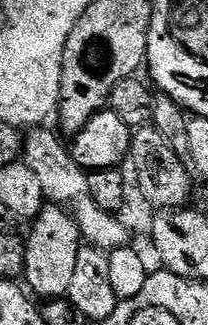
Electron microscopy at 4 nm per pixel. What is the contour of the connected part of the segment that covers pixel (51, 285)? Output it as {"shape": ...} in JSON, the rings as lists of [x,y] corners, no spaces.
{"shape":[[[52,202],[46,203],[42,208],[37,219],[32,221],[29,232],[29,240],[24,241],[25,246],[25,274],[23,277],[24,283],[27,285],[28,291],[35,295],[41,296],[42,301],[59,300],[68,297],[71,290],[71,281],[75,275],[75,262],[79,262],[79,250],[83,246],[81,239],[81,231],[79,226],[73,220],[73,214],[67,208],[62,208],[60,204]]]}

